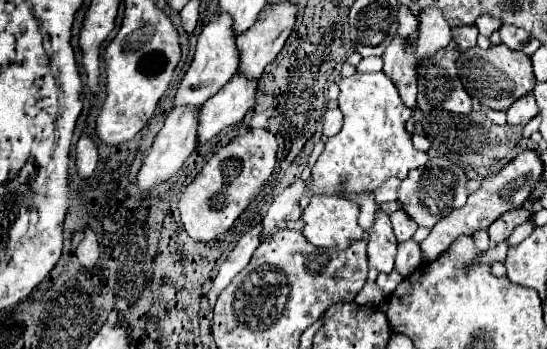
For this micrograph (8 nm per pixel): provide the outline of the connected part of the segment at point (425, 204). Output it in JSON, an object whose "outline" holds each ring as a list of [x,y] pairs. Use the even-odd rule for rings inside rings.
{"outline":[[[430,162],[424,170],[416,168],[408,174],[406,180],[402,180],[398,188],[398,200],[402,202],[402,208],[416,220],[418,226],[424,228],[434,228],[434,224],[448,216],[454,208],[460,208],[466,204],[468,190],[466,190],[466,174],[458,166],[448,166],[448,168],[438,168],[436,162]]]}

